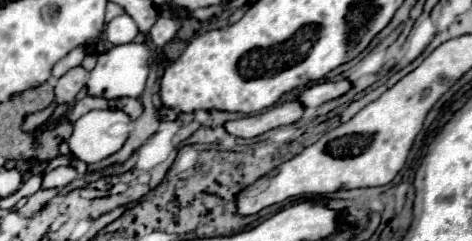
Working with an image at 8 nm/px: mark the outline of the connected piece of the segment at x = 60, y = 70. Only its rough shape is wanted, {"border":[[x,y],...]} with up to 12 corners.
{"border":[[86,46],[68,52],[52,70],[54,78],[64,76],[70,68],[80,66]]}

